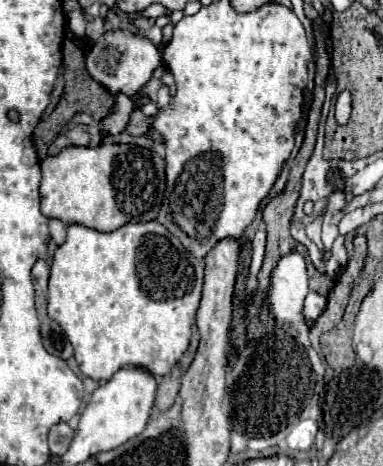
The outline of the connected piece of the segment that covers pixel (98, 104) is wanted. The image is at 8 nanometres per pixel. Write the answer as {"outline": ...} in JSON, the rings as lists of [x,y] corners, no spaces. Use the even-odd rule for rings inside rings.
{"outline":[[[66,39],[64,45],[62,45],[62,67],[64,67],[64,81],[66,81],[64,95],[62,95],[60,103],[56,105],[56,109],[44,119],[44,123],[38,123],[38,125],[36,125],[34,135],[32,135],[40,159],[46,157],[48,145],[56,139],[56,133],[60,131],[60,127],[66,125],[66,123],[74,117],[74,113],[76,113],[78,109],[84,111],[84,113],[88,113],[88,115],[92,115],[94,119],[104,119],[104,117],[112,111],[112,107],[114,107],[114,95],[112,95],[108,89],[104,89],[100,83],[96,83],[96,81],[88,75],[86,65],[84,65],[84,53],[82,53],[82,49],[80,49],[72,39]]]}

